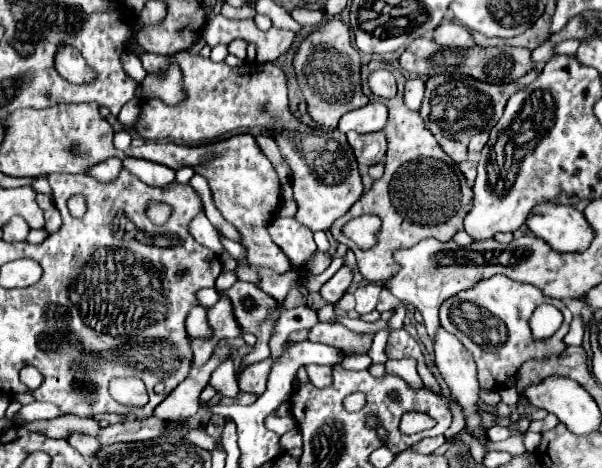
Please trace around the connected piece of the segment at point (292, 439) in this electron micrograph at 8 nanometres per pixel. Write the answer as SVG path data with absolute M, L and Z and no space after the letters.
M294 429L294 431L284 433L284 435L280 437L280 445L282 445L284 449L290 449L292 445L302 445L302 435L300 435L300 431Z

